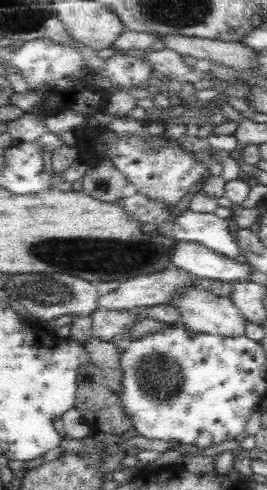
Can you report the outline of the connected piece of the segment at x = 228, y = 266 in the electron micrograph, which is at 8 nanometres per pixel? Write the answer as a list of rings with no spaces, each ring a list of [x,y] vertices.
[[[195,242],[175,243],[171,255],[171,267],[182,269],[199,279],[221,279],[229,283],[247,278],[245,270],[233,259]]]

